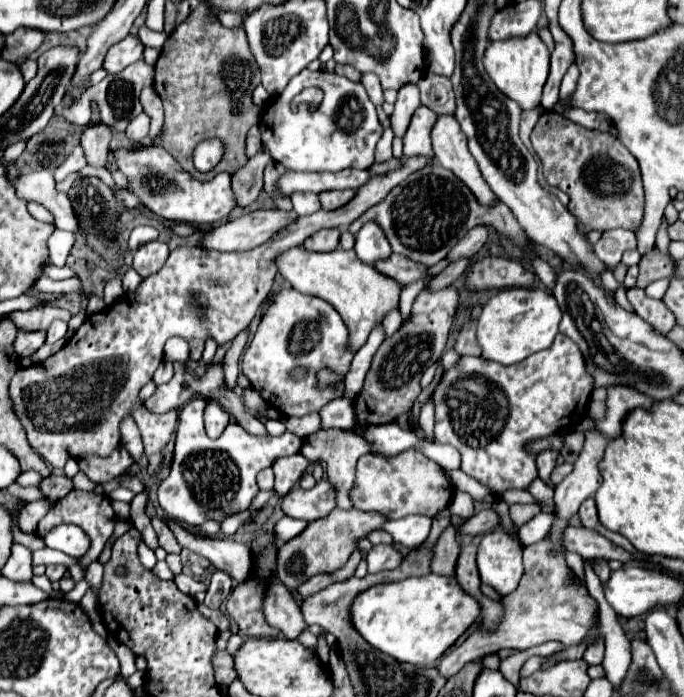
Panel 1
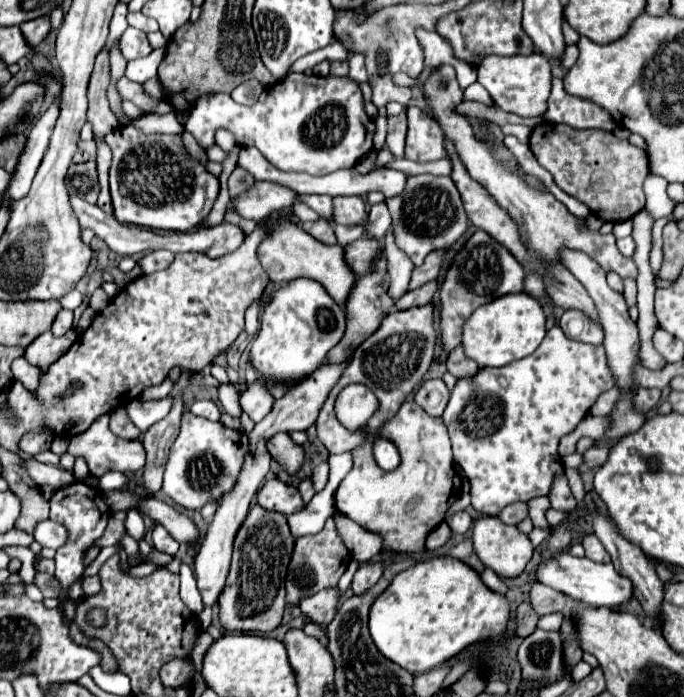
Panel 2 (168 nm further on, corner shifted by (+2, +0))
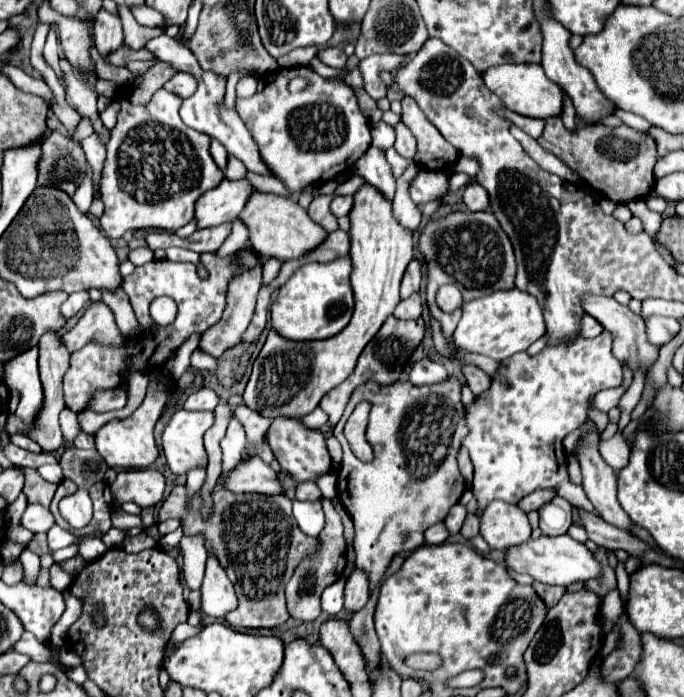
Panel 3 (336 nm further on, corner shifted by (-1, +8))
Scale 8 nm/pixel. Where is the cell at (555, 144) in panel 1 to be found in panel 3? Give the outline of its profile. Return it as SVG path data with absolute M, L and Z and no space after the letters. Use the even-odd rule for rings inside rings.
M550 117L546 119L546 127L538 137L538 143L580 175L590 189L614 203L644 199L654 189L652 169L656 163L656 143L650 135L628 125L606 127L596 123L570 131L564 127L560 117Z

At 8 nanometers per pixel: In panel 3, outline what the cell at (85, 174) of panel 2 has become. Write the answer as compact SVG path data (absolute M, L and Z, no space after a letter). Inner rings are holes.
M52 133L44 143L44 153L40 159L38 185L52 185L56 189L74 195L86 177L86 157L78 143L70 137Z

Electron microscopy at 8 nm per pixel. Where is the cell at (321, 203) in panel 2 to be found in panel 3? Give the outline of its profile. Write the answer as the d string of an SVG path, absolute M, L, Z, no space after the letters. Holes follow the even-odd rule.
M336 195L330 203L330 209L336 217L342 217L348 213L348 209L352 207L352 195Z

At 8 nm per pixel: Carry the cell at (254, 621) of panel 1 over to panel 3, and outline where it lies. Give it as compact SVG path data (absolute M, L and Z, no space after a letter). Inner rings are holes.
M184 485L172 489L160 509L160 521L178 515L184 525L184 535L206 533L206 549L214 551L226 575L234 583L238 607L228 613L226 621L236 629L260 629L282 625L290 615L286 609L284 587L290 581L294 567L306 553L312 553L316 539L300 531L292 517L292 503L286 495L264 497L260 493L232 493L228 489L216 491L214 513L204 523L200 517L200 497L194 495L190 511L184 511Z

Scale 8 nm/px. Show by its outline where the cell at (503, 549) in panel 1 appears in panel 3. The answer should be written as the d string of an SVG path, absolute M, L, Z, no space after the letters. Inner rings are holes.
M492 501L480 515L480 535L490 549L506 551L530 539L530 523L524 511L504 501Z

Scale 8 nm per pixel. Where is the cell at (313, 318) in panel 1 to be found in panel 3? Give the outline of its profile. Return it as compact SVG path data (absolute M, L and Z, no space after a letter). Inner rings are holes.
M340 257L332 263L306 263L292 273L292 277L278 289L270 309L270 323L274 331L288 341L322 341L340 333L354 309L350 287L350 257Z

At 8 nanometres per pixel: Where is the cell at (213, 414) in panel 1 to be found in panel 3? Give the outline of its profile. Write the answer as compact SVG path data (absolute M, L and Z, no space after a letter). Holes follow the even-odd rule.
M202 387L202 389L194 391L194 393L190 393L190 397L184 403L184 409L192 409L192 411L210 409L210 411L214 411L216 405L218 405L218 395L212 389Z

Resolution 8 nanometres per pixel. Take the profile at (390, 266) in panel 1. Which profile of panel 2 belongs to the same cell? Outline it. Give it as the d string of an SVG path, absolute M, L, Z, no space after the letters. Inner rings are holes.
M367 237L363 239L357 239L349 245L343 247L345 249L345 263L349 265L349 269L355 273L355 275L365 275L367 271L371 271L371 265L373 265L373 259L381 253L381 243L379 241L369 241Z

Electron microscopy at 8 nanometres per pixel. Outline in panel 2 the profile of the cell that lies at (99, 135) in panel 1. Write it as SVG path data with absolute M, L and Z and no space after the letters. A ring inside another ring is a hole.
M103 47L95 59L95 67L89 81L89 111L87 121L93 125L93 135L103 139L109 131L113 131L119 123L109 109L107 101L107 87L109 87L109 51Z

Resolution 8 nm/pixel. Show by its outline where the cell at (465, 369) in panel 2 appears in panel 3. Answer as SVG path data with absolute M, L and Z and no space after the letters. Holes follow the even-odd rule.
M474 365L462 367L462 375L466 377L466 383L472 389L472 393L484 393L490 385L490 375L486 375L482 369L478 369Z

